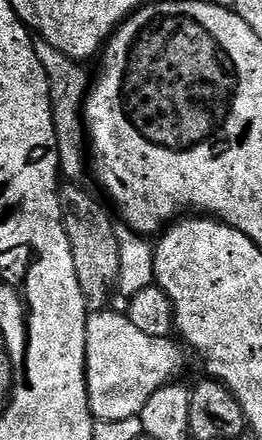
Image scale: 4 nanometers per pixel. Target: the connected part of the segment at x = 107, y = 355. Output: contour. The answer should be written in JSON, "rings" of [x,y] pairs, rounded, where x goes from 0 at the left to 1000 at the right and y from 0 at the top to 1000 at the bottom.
{"rings":[[[363,705],[332,723],[332,893],[347,941],[366,957],[447,959],[462,950],[527,945],[553,914],[569,914],[569,905],[584,905],[599,886],[683,859],[698,845],[706,791],[679,770],[653,764],[584,768],[584,759],[553,759],[466,707],[424,707]]]}

